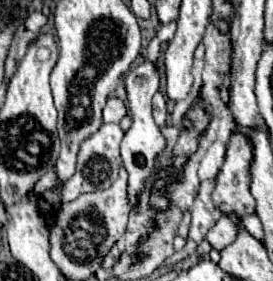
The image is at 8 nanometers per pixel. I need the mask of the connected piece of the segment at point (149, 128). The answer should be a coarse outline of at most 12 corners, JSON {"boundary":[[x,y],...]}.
{"boundary":[[150,62],[124,78],[132,126],[120,154],[128,202],[156,174],[166,138],[152,118],[158,70]]}

